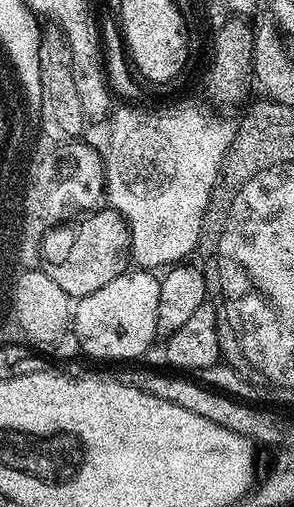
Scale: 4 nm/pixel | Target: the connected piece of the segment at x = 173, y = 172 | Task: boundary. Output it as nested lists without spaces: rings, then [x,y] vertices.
[[[240,95],[234,99],[230,105],[218,105],[216,101],[208,103],[208,106],[197,106],[189,98],[176,102],[173,111],[142,111],[138,107],[120,107],[117,106],[111,114],[112,127],[110,129],[110,139],[108,141],[108,151],[105,150],[104,172],[105,172],[105,192],[109,206],[119,212],[124,219],[132,220],[140,227],[140,257],[130,257],[131,262],[140,269],[167,269],[173,265],[179,264],[188,254],[197,250],[200,242],[200,231],[202,221],[204,220],[205,211],[209,205],[209,199],[212,196],[213,187],[216,184],[220,171],[221,161],[228,152],[230,145],[234,143],[236,129],[242,125],[245,118],[250,114],[250,108],[253,103],[242,103]]]

